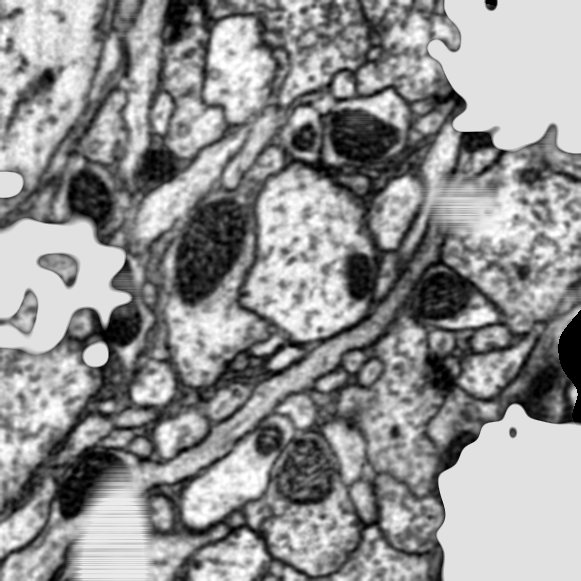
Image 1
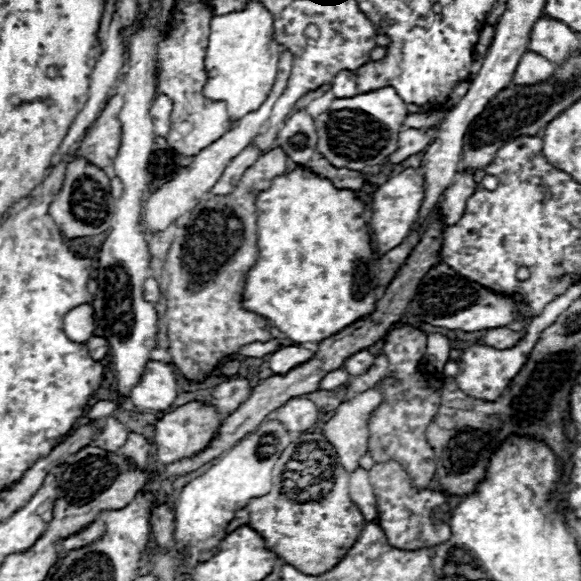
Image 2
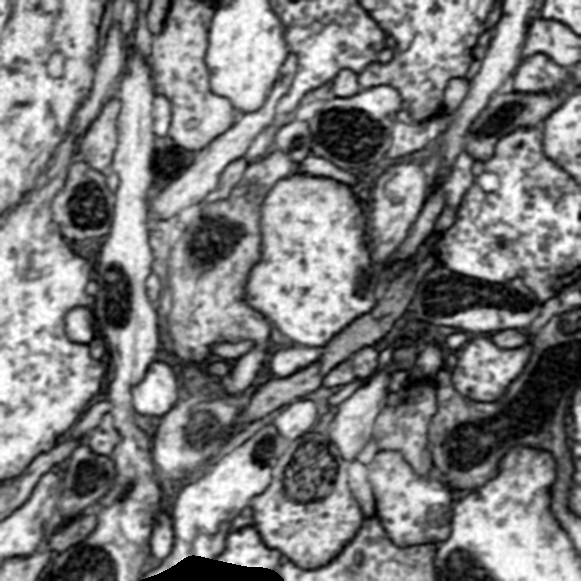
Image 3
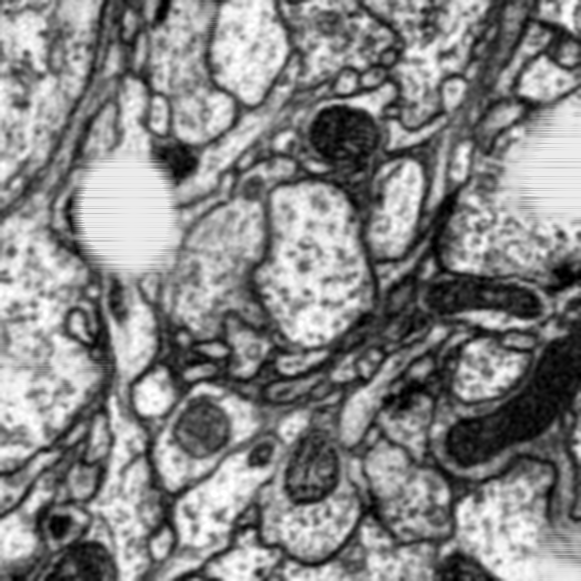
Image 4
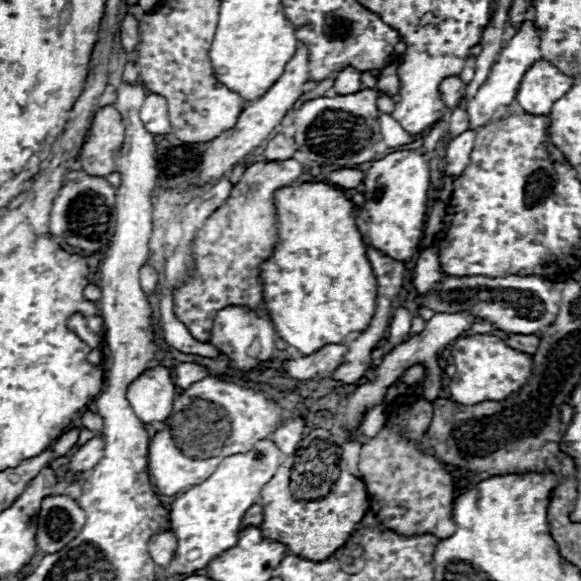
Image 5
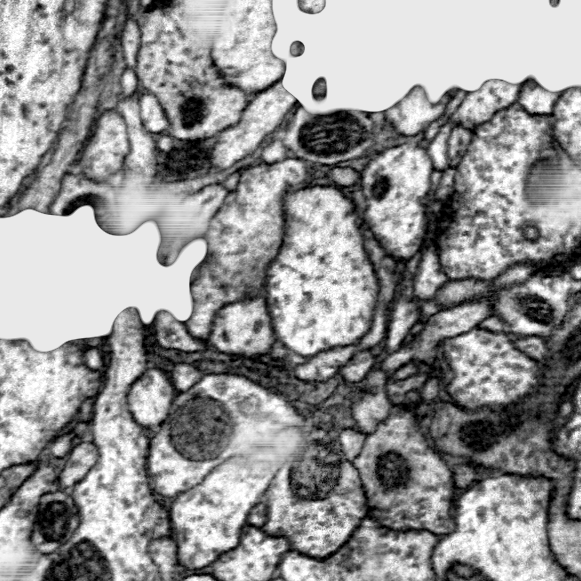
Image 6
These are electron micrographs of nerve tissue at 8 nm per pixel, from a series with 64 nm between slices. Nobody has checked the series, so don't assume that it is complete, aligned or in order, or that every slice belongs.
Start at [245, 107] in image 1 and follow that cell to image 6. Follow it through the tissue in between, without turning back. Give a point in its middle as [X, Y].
[257, 41]

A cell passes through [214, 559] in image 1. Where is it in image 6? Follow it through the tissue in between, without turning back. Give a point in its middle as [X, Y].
[253, 563]

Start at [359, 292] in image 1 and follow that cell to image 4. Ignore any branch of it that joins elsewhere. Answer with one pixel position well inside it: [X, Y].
[317, 283]

